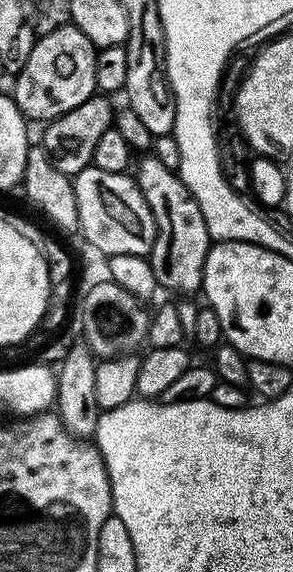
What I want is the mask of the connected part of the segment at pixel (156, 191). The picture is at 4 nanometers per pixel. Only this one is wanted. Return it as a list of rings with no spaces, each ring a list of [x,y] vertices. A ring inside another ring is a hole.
[[[153,154],[142,157],[143,160],[133,172],[133,179],[138,184],[155,223],[155,241],[150,254],[156,285],[160,289],[168,288],[179,294],[198,293],[203,287],[203,267],[213,243],[209,230],[205,226],[205,214],[197,206],[197,198],[185,186],[176,169],[161,163],[161,158]]]

